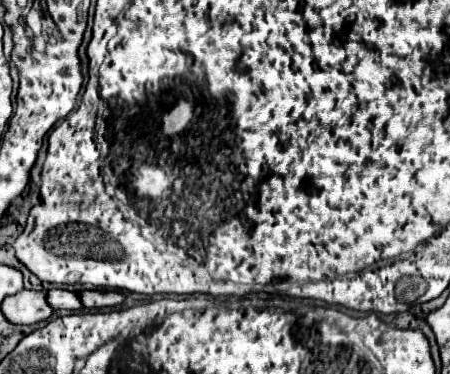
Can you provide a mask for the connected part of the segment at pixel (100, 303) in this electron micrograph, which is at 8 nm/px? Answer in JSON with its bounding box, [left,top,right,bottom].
[79,289,125,309]

